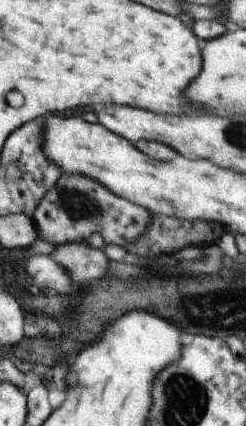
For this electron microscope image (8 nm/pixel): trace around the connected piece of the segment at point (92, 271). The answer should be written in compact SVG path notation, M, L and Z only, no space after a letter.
M88 239L56 245L52 257L60 261L72 281L79 284L108 277L108 256L104 249L92 247Z

